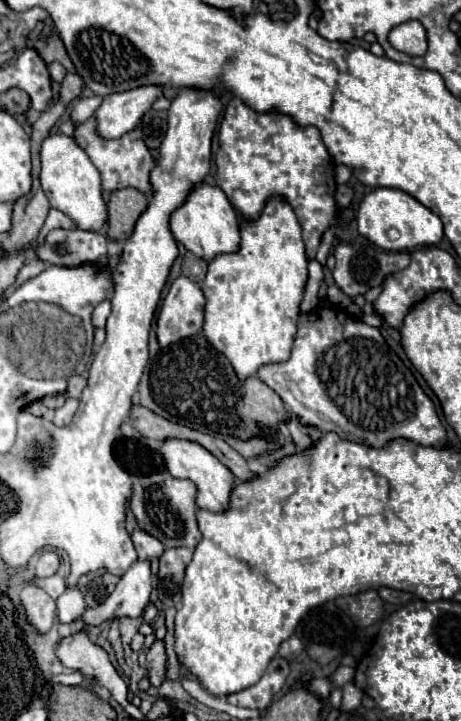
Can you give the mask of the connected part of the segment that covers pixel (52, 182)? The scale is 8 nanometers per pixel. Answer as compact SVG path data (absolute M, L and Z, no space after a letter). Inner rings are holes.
M61 133L49 135L41 149L41 187L53 209L65 213L77 229L99 231L107 221L107 205L103 201L101 177L87 153L75 143L75 139Z

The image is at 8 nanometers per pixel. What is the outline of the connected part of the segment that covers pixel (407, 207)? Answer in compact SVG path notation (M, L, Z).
M379 187L367 193L357 209L357 231L371 243L387 251L412 250L431 246L443 239L443 223L427 207L417 203L409 193L401 189Z

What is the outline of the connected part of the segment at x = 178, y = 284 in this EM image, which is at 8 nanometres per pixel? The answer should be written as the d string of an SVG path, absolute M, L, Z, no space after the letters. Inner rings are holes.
M185 275L177 277L157 317L157 339L161 347L197 335L203 329L203 309L205 297L199 285Z

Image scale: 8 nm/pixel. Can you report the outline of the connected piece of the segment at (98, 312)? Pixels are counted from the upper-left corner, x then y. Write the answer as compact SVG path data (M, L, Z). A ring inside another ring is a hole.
M104 300L97 305L92 314L92 324L95 328L103 328L106 325L107 317L111 314L111 302Z

